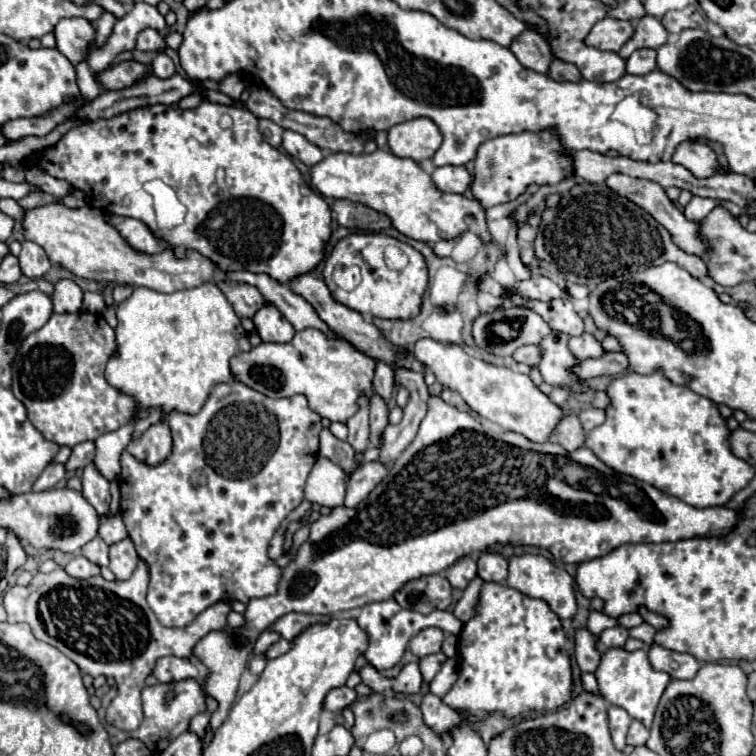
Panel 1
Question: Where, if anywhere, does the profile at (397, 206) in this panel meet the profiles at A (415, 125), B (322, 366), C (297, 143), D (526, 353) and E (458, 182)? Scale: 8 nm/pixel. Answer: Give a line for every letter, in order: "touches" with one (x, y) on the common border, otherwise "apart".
A: touches (403, 157)
B: apart
C: touches (319, 162)
D: apart
E: touches (441, 189)

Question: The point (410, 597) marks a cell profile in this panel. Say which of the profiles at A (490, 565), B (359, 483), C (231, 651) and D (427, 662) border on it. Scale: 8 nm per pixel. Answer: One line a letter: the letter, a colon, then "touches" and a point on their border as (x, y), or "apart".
A: apart
B: apart
C: touches (416, 579)
D: apart

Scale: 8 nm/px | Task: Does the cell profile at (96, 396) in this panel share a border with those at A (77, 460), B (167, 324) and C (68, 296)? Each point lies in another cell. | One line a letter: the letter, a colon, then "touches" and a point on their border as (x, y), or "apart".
A: touches (82, 441)
B: touches (111, 385)
C: touches (67, 312)

